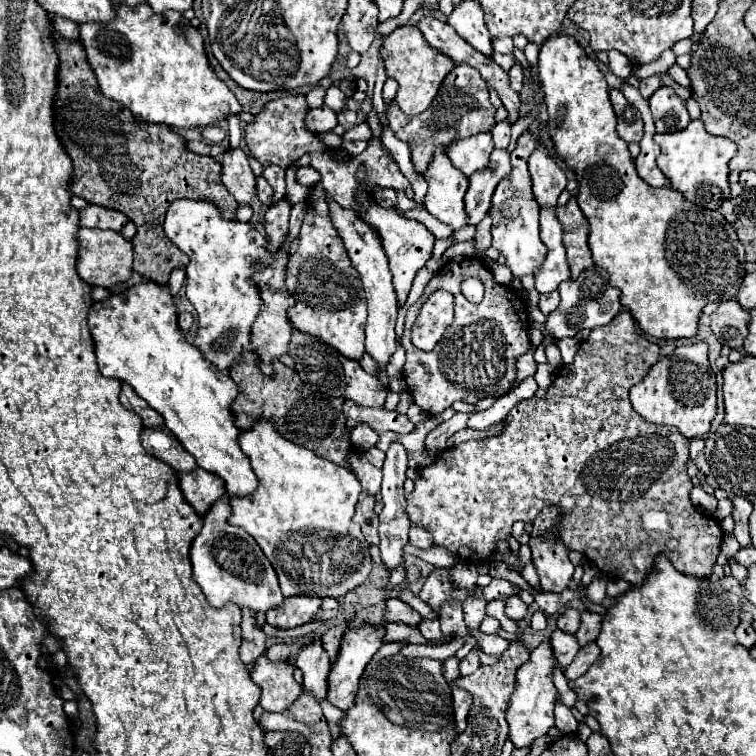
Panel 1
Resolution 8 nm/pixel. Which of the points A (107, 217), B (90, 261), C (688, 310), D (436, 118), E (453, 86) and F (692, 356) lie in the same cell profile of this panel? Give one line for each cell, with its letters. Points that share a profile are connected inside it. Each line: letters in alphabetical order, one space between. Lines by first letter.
A
B
C
D E
F

